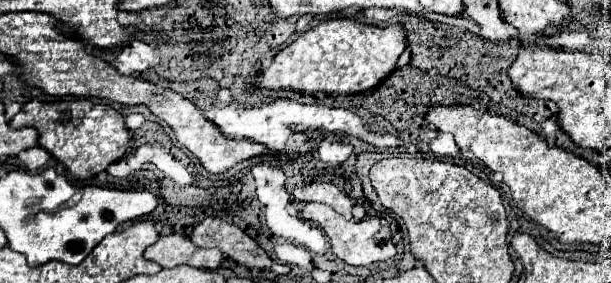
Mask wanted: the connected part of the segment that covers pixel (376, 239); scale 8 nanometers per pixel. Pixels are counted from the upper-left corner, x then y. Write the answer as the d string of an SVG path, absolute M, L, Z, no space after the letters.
M309 202L303 208L303 218L305 220L313 220L317 226L321 226L325 230L325 234L329 236L331 242L331 252L343 260L345 264L351 266L369 266L373 262L385 262L391 260L397 254L395 244L391 242L391 232L387 226L381 224L381 220L377 216L371 218L363 218L359 222L355 220L345 220L341 214L337 214L333 208L329 208L327 204L319 204L319 202Z

